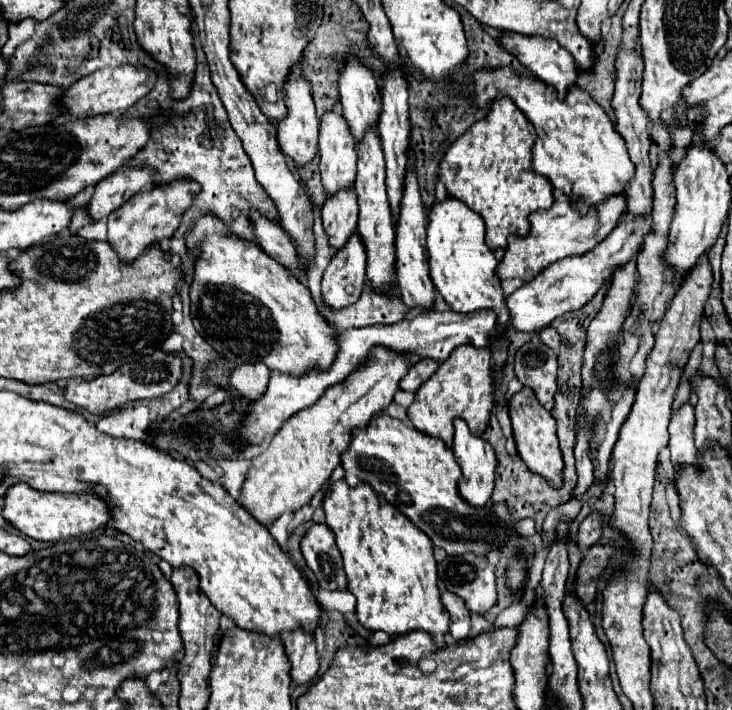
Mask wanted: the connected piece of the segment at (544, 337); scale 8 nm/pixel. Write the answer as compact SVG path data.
M545 327L545 329L539 333L539 339L541 339L547 347L551 347L555 353L559 351L561 341L559 341L559 333L557 333L553 327Z

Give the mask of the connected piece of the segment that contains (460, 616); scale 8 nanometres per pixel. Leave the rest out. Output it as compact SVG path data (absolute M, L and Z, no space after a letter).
M443 593L441 595L445 609L451 615L451 635L455 641L465 641L471 637L471 617L469 611L463 603L463 599L459 599L457 595L449 595Z

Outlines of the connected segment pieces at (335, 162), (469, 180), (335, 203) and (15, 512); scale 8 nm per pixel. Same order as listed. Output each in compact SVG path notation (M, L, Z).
M335 111L323 115L319 127L319 157L321 157L321 183L327 195L341 189L351 189L355 183L355 141L349 135L347 121Z
M499 97L495 99L485 119L477 121L469 131L465 131L441 159L437 179L445 185L449 197L463 201L483 217L487 227L487 245L491 251L505 249L509 235L525 237L529 233L527 217L537 209L549 209L553 205L553 185L547 177L535 173L531 167L531 147L535 143L533 139L535 129L531 127L529 119L525 119L525 115L515 105L511 105L511 99Z
M343 191L335 199L327 199L321 209L323 229L329 235L333 251L339 251L347 245L349 237L357 231L357 199L355 191Z
M15 483L7 489L3 499L5 499L3 505L5 521L35 541L59 541L59 539L91 533L103 527L111 519L111 513L107 511L107 503L103 503L97 495L87 495L87 493L83 495L45 493L45 491L35 491L25 483Z

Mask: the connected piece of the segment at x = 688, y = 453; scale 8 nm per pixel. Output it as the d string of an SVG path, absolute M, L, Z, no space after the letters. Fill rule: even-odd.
M685 403L673 411L669 423L669 435L671 435L669 449L671 449L671 461L677 469L681 467L681 461L693 463L697 457L697 449L693 445L693 427L695 427L695 413L691 403Z

